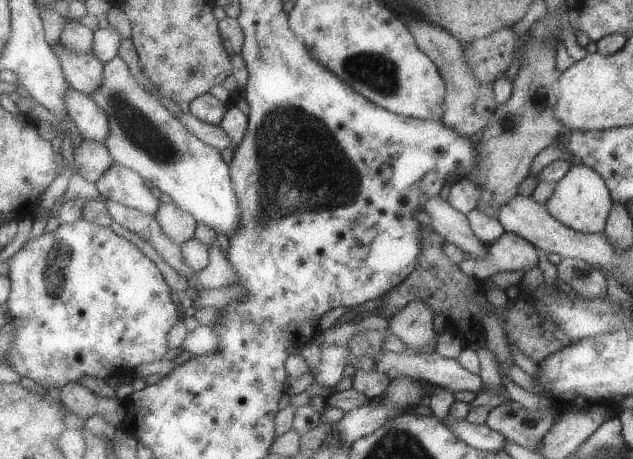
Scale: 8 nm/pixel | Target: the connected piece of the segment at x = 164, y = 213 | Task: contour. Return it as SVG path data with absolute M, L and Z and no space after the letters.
M163 203L156 218L161 222L167 236L171 236L174 242L185 245L195 239L197 226L199 226L198 220L191 212L181 208L179 204Z

